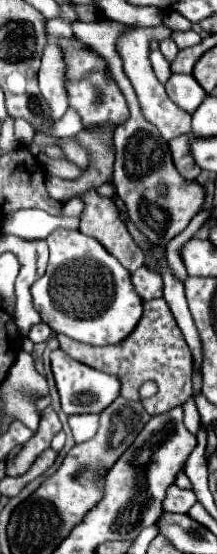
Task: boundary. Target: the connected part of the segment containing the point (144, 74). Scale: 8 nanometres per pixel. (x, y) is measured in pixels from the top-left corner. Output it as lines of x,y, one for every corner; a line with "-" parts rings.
163,24
157,26
157,28
131,28
127,30
119,40
117,40
117,50
119,50
119,56
123,60
123,68
125,68
125,74
127,78
131,80
135,92
137,92
137,98
139,98
139,106
141,106
141,114
145,116
147,122
151,122
159,134
169,142
173,140
175,136
181,136
181,134
189,134
191,132
191,116
181,110
179,106
175,106
169,96
165,94
165,88
163,84
157,80
157,76
153,74
153,68
151,68
151,62
149,62
149,40
163,40
171,36
171,30
165,28

